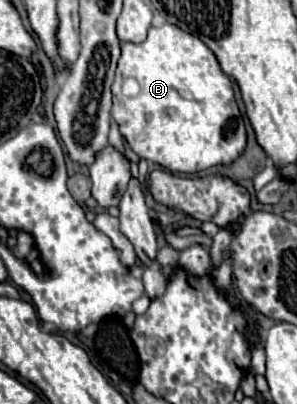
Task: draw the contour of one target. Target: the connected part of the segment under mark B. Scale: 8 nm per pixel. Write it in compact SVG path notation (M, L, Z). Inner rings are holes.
M172 24L152 26L142 44L124 44L112 84L112 118L120 126L120 134L130 148L148 162L160 164L170 172L196 174L212 166L232 164L246 148L246 126L240 116L230 78L222 72L212 50L190 32ZM124 78L134 82L126 84Z

